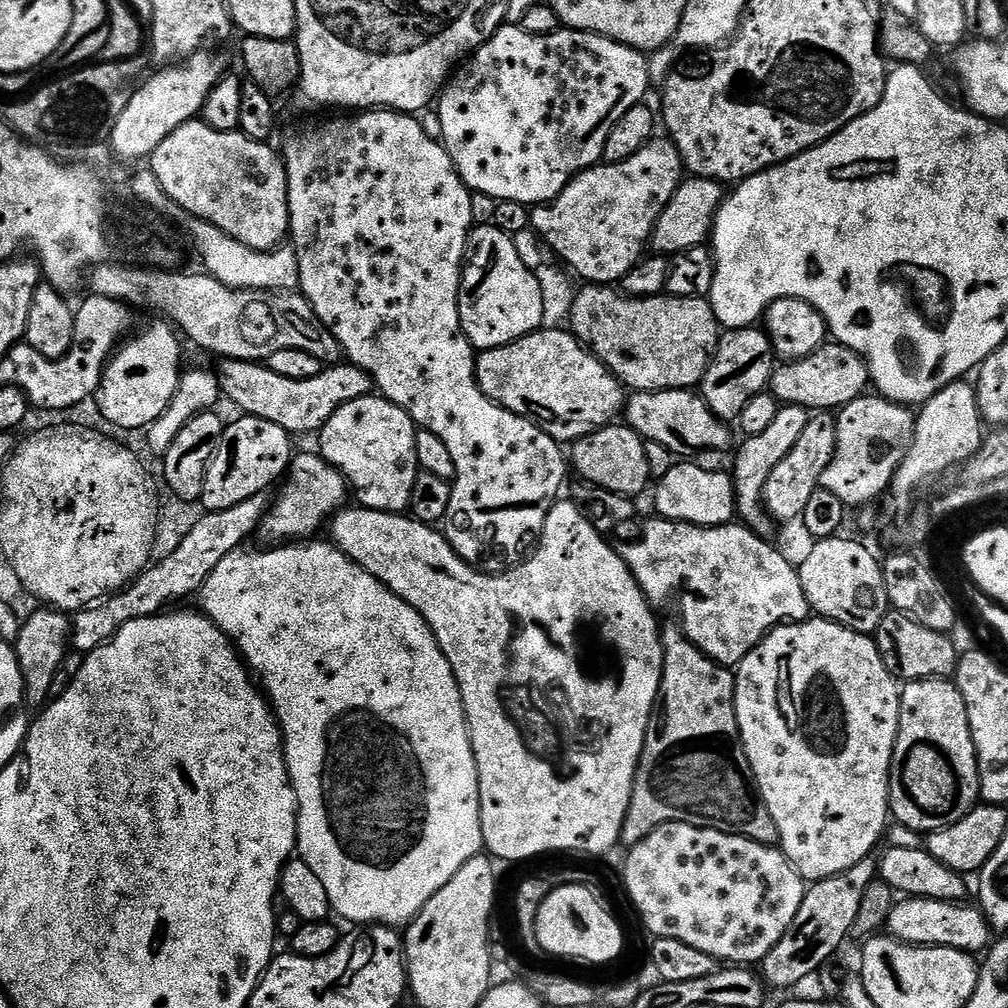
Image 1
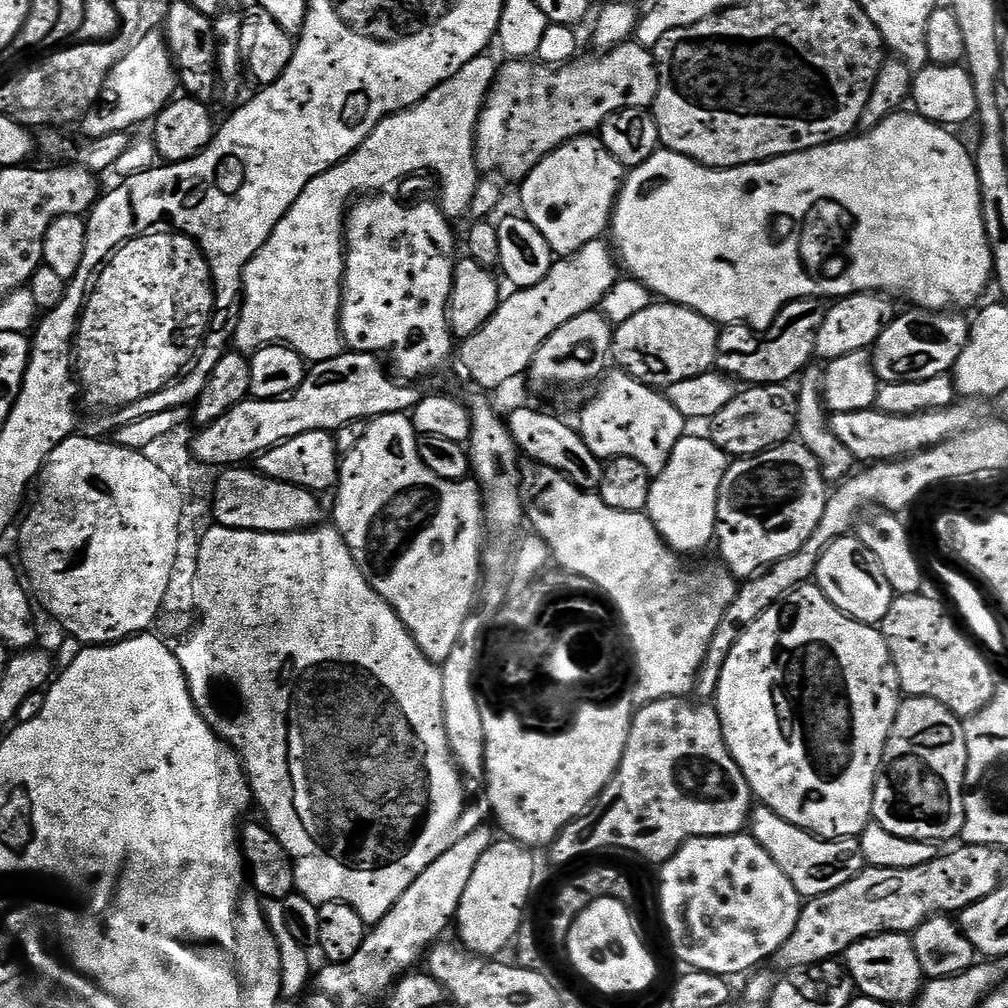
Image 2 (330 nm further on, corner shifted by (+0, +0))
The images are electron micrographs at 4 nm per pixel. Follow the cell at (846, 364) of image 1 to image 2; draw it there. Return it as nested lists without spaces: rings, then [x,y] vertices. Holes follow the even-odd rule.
[[[927,310],[901,311],[896,319],[882,330],[878,342],[870,349],[876,376],[883,383],[926,382],[926,378],[938,378],[951,373],[958,362],[958,354],[966,350],[969,317],[956,310],[930,312]]]

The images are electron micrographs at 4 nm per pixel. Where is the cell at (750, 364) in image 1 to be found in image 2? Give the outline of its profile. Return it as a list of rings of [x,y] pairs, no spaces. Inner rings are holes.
[[[811,296],[785,306],[768,328],[757,330],[745,323],[727,325],[720,334],[715,367],[733,381],[745,380],[743,383],[748,386],[795,381],[813,363],[818,328],[826,318],[828,307],[823,299]]]

